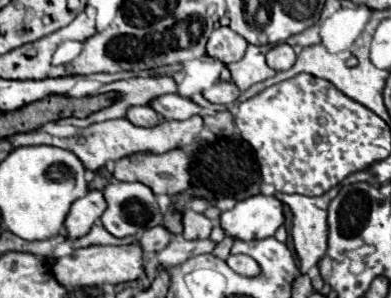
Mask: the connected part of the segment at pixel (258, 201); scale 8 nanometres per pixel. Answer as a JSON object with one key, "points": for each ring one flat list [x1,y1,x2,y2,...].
{"points":[[253,195,239,201,231,211,223,211,221,227,227,235,233,235,241,241,273,237,275,231,285,223,283,203,277,197]]}

